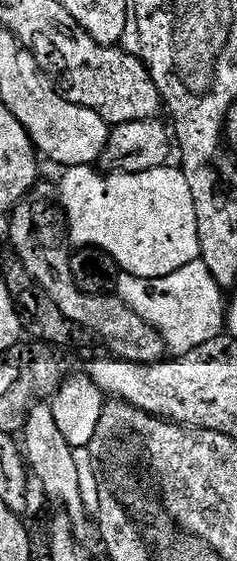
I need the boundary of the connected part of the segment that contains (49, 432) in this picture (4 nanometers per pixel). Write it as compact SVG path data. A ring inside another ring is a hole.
M39 401L30 406L29 413L26 415L25 430L21 433L23 442L23 453L40 483L43 485L47 494L61 501L65 512L70 515L74 528L81 529L87 517L85 507L87 503L80 492L78 467L75 465L73 450L59 427L55 423L52 406L45 401Z

